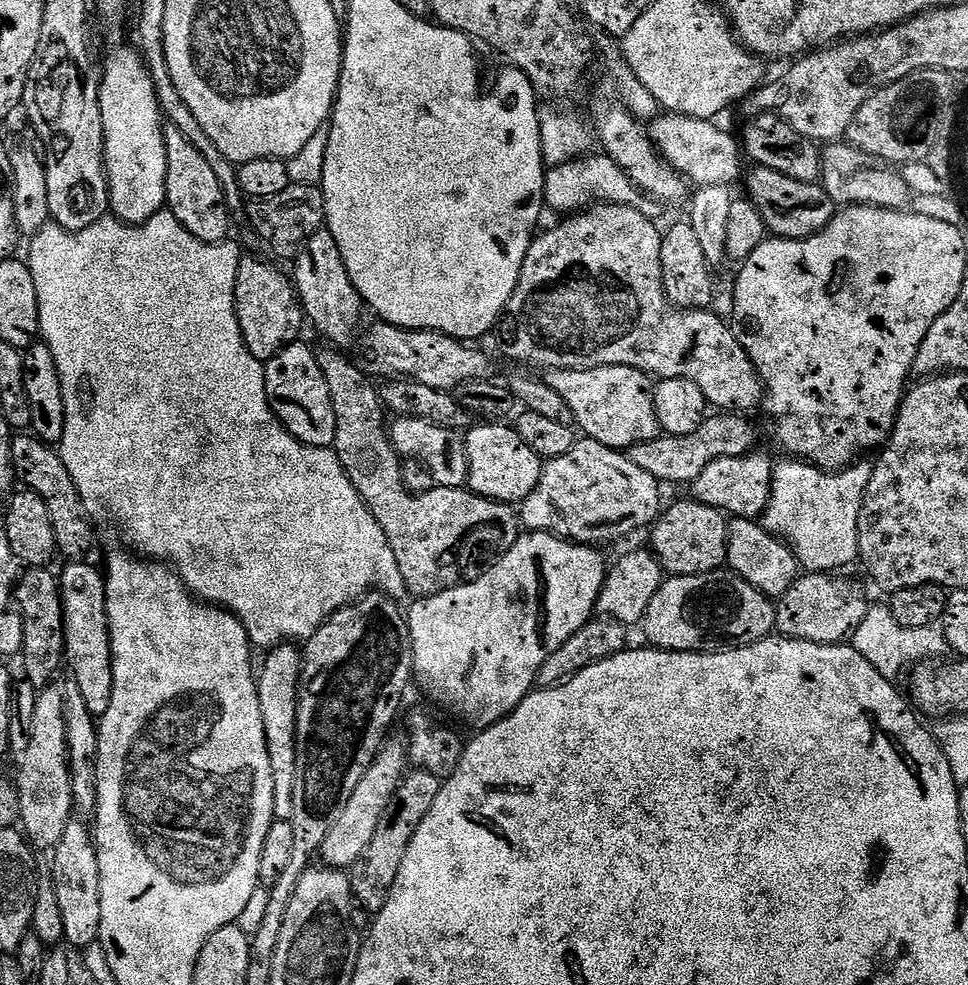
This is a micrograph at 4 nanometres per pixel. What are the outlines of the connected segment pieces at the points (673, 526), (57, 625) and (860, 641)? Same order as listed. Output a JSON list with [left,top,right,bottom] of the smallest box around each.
[[650,498,728,576],[14,567,64,686],[850,603,945,681]]

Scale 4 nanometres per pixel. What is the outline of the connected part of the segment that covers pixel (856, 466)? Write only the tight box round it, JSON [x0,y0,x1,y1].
[762,458,873,574]

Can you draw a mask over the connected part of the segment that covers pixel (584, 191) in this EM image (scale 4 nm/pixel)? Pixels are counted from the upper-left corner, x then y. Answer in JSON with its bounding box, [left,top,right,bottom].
[544,152,666,222]

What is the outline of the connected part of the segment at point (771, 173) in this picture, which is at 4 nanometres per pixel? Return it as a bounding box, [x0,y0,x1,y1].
[746,166,833,240]

